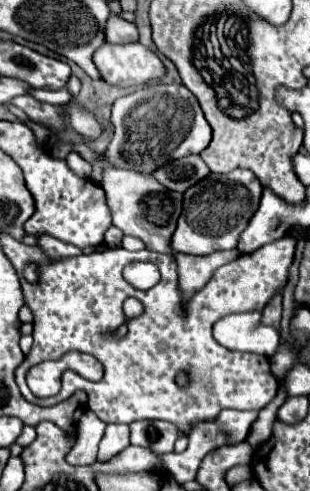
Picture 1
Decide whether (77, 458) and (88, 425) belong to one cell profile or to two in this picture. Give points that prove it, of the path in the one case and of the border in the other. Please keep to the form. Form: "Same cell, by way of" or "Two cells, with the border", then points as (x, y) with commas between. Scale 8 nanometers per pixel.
Same cell, by way of (84, 442)

